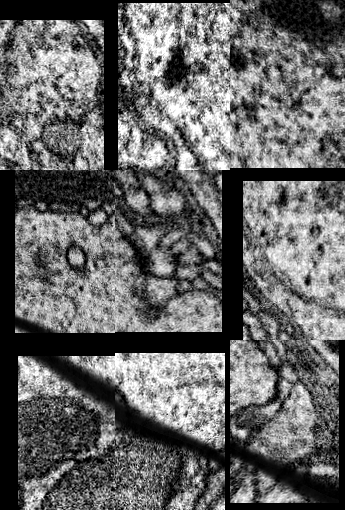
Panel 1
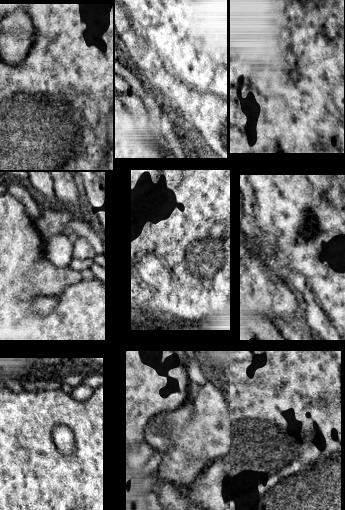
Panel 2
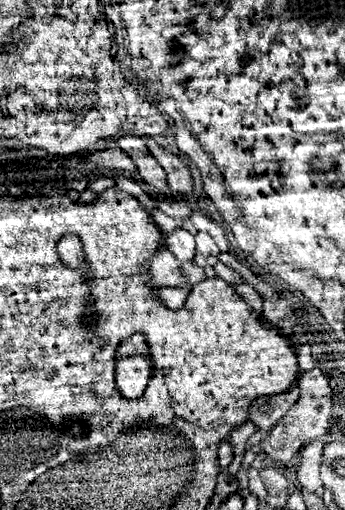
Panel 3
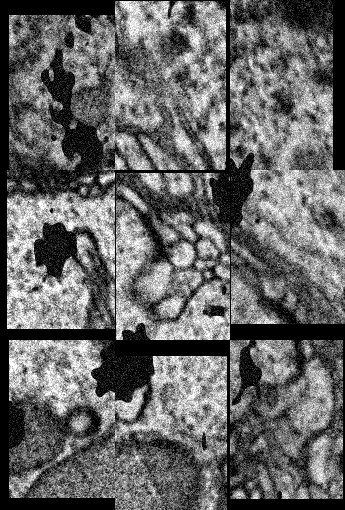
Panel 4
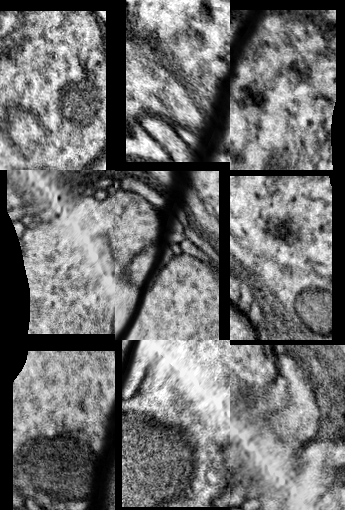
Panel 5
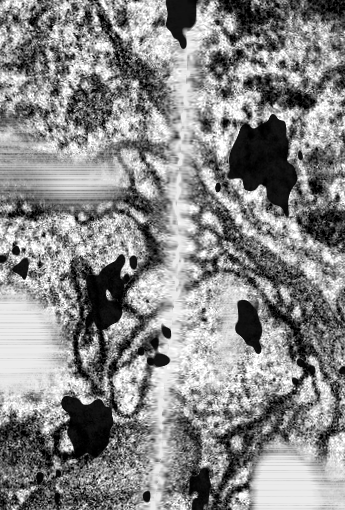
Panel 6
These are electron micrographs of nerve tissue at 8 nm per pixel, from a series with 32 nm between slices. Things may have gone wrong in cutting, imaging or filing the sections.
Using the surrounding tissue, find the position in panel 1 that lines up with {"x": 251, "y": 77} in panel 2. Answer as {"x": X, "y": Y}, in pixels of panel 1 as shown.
{"x": 251, "y": 101}

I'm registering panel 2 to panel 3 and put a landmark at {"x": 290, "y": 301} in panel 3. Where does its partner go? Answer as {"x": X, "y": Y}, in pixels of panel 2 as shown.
{"x": 170, "y": 115}

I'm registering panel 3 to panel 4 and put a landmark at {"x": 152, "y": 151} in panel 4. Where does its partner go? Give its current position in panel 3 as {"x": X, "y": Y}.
{"x": 157, "y": 151}

